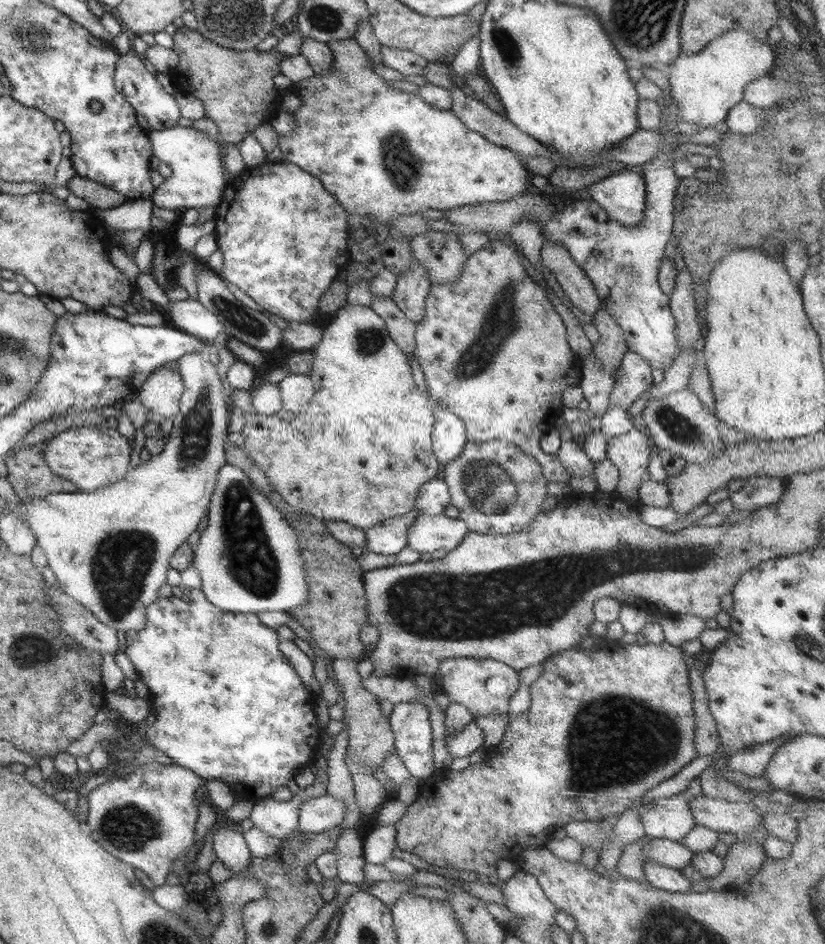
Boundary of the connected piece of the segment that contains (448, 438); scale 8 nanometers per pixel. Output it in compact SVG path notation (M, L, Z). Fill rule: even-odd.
M428 396L435 418L432 431L432 448L440 464L445 465L462 454L464 445L468 442L465 422L457 417L444 405L433 402Z

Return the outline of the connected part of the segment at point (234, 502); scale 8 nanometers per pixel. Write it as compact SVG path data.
M226 465L219 470L218 483L212 493L207 517L193 554L193 566L202 579L201 590L213 605L226 612L255 615L270 611L289 613L305 604L309 598L300 542L291 521L274 508L270 497L256 491L250 477L240 467Z

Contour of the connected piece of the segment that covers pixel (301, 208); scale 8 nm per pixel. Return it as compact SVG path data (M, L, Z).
M264 161L258 166L245 170L239 176L235 176L235 178L226 183L224 194L216 207L216 214L213 218L216 230L214 234L217 239L218 248L223 252L223 265L219 275L221 278L226 278L230 284L237 286L242 292L250 296L256 304L262 306L264 310L268 310L270 314L276 314L276 316L284 318L287 322L310 322L310 320L314 320L319 314L321 296L332 286L334 280L339 276L341 269L346 268L352 260L348 246L348 219L348 212L335 199L335 196L332 196L324 188L319 178L312 176L308 171L302 170L299 166L288 161Z

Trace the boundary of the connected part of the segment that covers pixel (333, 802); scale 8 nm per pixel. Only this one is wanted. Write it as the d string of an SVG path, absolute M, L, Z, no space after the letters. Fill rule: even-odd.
M326 793L304 799L299 808L299 832L320 834L332 830L343 822L346 805L341 799Z

